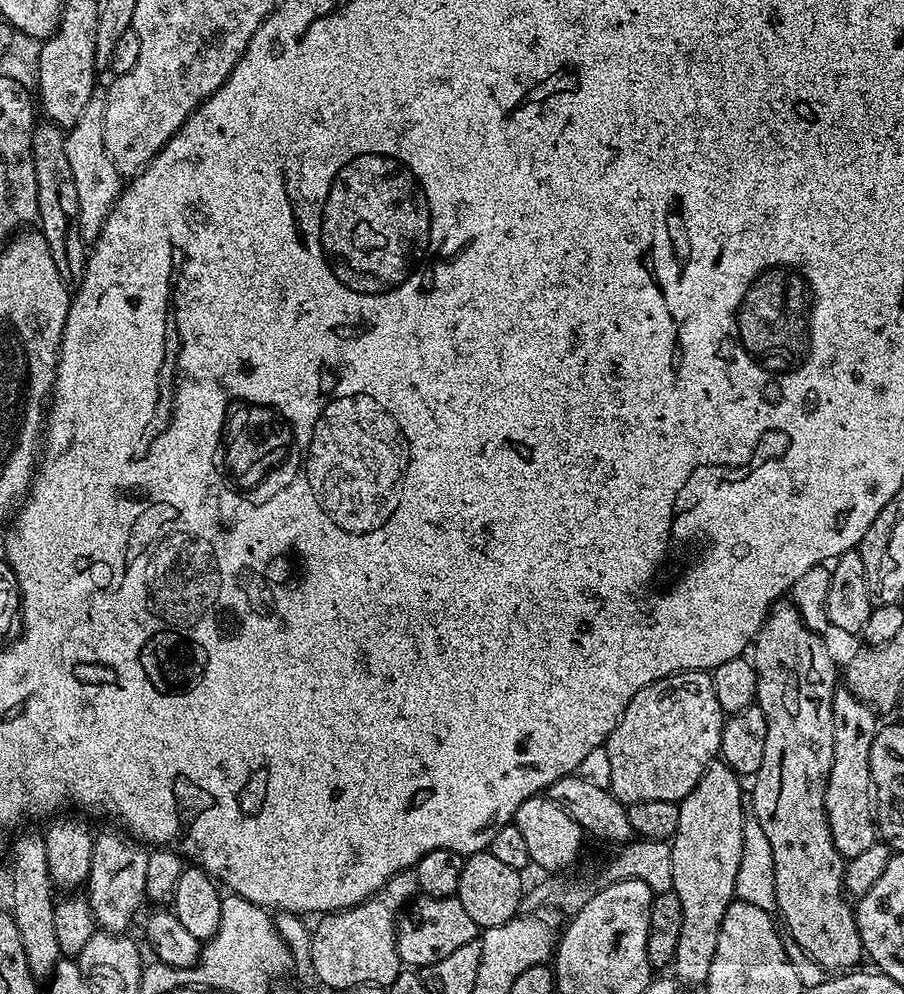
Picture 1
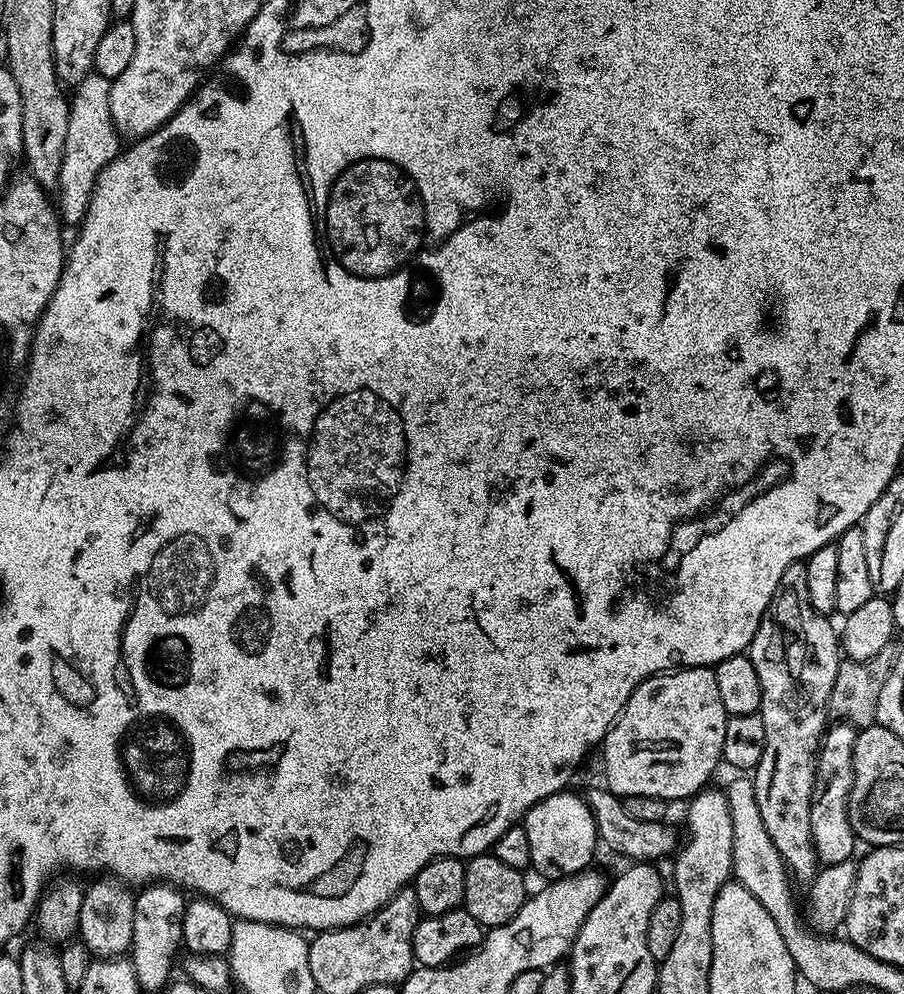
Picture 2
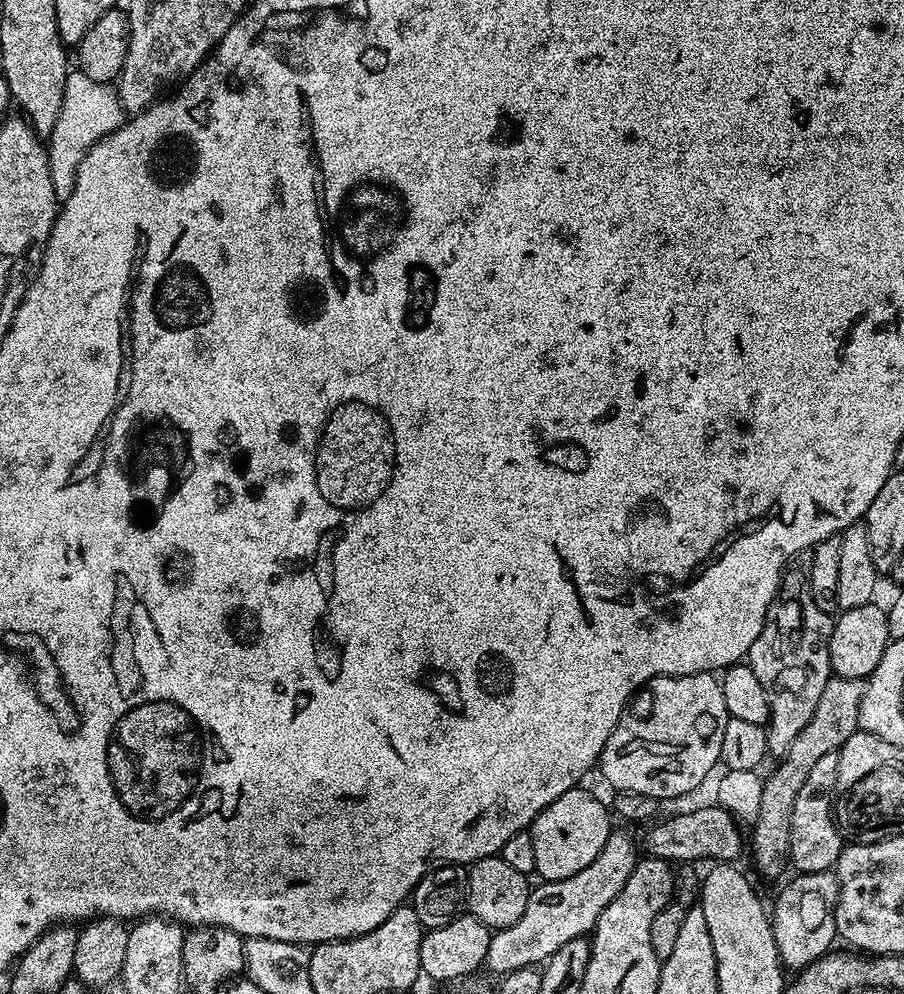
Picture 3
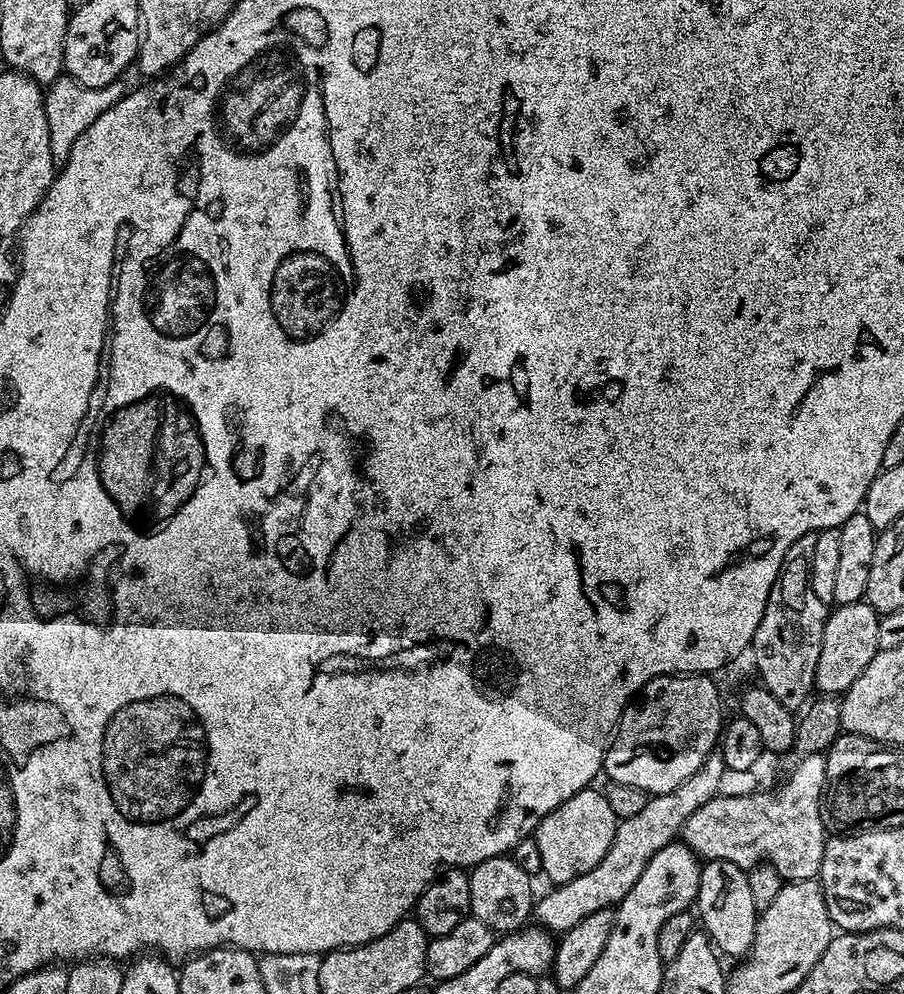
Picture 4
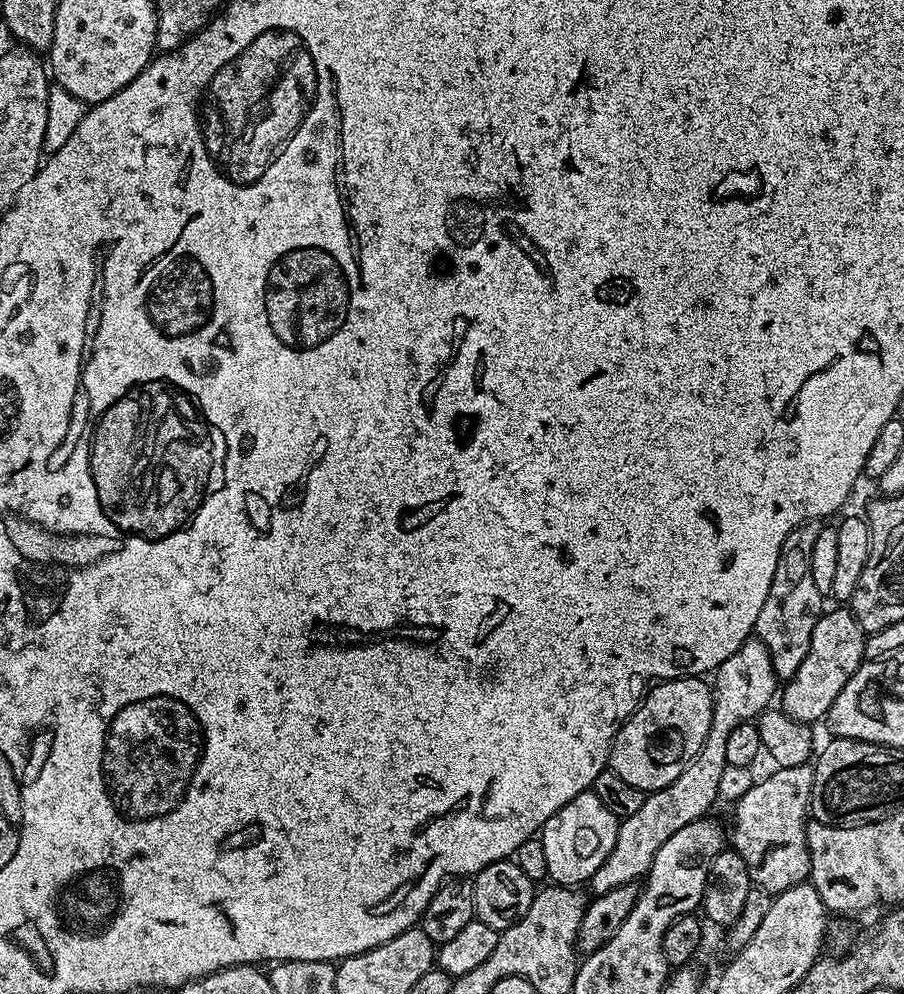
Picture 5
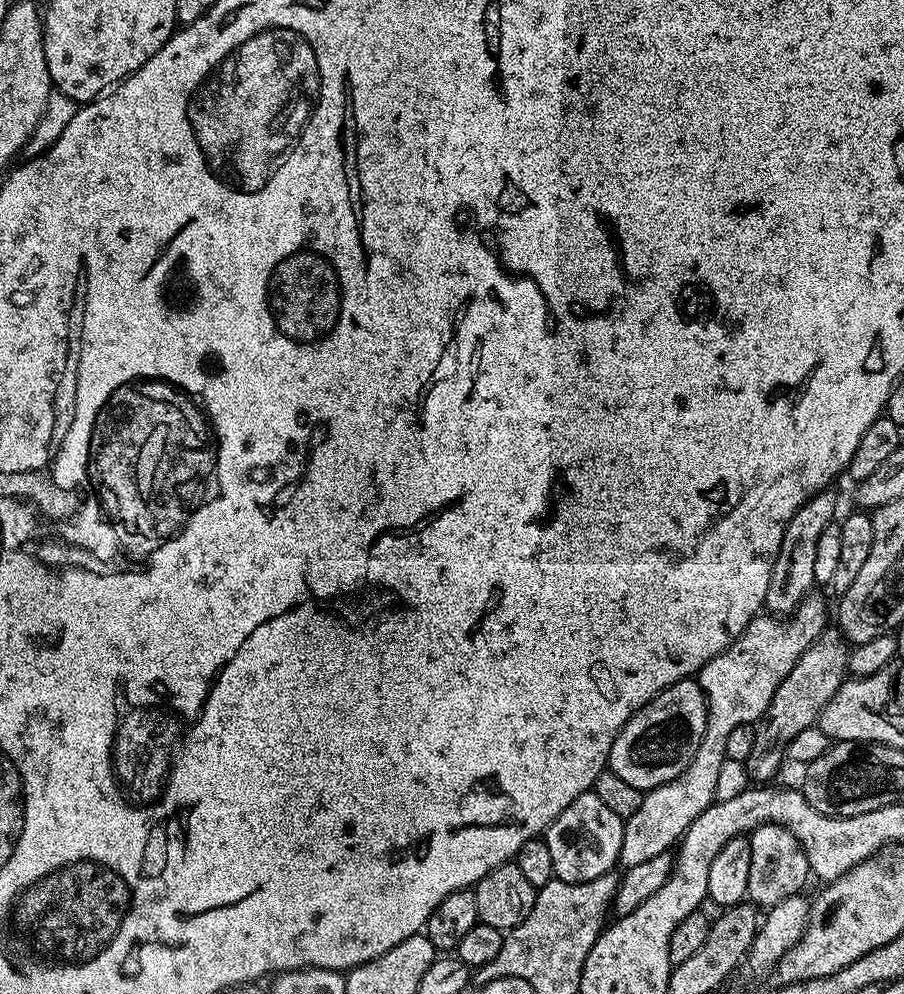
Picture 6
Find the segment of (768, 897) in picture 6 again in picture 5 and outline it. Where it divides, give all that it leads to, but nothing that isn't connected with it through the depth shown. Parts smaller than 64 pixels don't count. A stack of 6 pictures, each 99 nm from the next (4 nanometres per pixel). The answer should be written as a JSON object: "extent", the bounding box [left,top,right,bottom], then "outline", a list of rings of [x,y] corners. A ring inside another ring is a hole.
{"extent":[730,763,812,894],"outline":[[[811,763],[776,768],[765,780],[757,779],[752,788],[735,801],[736,821],[732,832],[730,828],[730,844],[742,862],[746,862],[748,876],[755,887],[775,894],[809,879],[812,867],[806,821],[812,799],[812,769]]]}

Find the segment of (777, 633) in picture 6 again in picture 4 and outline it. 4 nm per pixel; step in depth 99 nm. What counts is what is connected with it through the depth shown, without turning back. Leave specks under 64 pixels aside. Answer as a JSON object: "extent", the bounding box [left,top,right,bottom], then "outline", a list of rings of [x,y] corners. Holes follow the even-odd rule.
{"extent":[535,750,724,934],"outline":[[[714,750],[708,755],[706,762],[702,762],[702,766],[698,766],[698,770],[694,774],[690,774],[690,778],[686,778],[686,782],[682,782],[682,786],[661,796],[652,796],[646,802],[646,806],[642,806],[642,811],[639,814],[633,814],[631,818],[619,821],[614,834],[614,842],[610,842],[610,850],[606,850],[602,862],[598,862],[598,866],[594,866],[594,870],[586,870],[586,874],[582,874],[570,882],[555,885],[551,889],[553,892],[548,892],[541,900],[539,897],[535,901],[535,923],[539,927],[547,928],[553,934],[562,934],[566,930],[570,930],[570,926],[578,926],[578,922],[582,922],[582,918],[586,918],[586,914],[594,914],[594,910],[612,908],[619,904],[622,898],[626,898],[626,894],[630,894],[630,889],[634,887],[634,882],[638,882],[642,870],[646,870],[646,862],[650,862],[650,858],[654,858],[654,854],[658,854],[658,850],[662,850],[662,846],[673,843],[681,835],[686,818],[690,818],[690,814],[694,814],[694,810],[698,810],[698,806],[706,806],[706,802],[710,802],[714,797],[720,795],[718,782],[722,778],[724,769],[724,759],[720,757],[719,751]]]}

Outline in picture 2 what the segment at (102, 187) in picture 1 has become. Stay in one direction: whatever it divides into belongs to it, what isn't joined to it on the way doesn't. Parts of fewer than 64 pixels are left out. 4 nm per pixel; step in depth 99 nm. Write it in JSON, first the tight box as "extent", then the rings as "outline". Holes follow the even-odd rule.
{"extent":[58,70,122,226],"outline":[[[93,70],[86,78],[82,78],[80,84],[75,85],[73,92],[76,93],[71,93],[68,105],[70,126],[66,126],[66,146],[62,150],[62,168],[58,174],[58,215],[65,225],[78,226],[84,221],[92,189],[101,170],[116,159],[117,152],[121,151],[122,140],[116,135],[110,114],[111,89],[112,81]]]}

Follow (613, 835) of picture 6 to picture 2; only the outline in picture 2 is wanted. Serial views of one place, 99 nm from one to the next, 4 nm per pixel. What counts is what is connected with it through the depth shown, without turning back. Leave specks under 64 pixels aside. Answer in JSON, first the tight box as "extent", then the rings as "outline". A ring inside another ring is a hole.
{"extent":[523,790,598,881],"outline":[[[572,790],[556,792],[550,798],[538,802],[523,818],[523,826],[526,830],[526,838],[530,841],[530,868],[538,875],[545,876],[545,881],[561,880],[563,876],[573,876],[585,871],[592,860],[592,855],[598,849],[598,837],[596,835],[596,823],[594,814],[590,810],[587,801],[580,795],[575,796]]]}

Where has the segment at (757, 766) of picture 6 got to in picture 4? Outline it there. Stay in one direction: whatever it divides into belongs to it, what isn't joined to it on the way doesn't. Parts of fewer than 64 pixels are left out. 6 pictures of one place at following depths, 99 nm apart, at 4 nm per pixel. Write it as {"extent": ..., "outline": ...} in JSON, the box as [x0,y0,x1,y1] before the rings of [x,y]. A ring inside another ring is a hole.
{"extent":[815,602,880,694],"outline":[[[867,602],[858,604],[841,604],[828,613],[828,621],[822,630],[822,650],[818,653],[818,670],[816,671],[815,691],[820,694],[843,694],[848,687],[866,670],[878,651],[878,622],[880,616]]]}

